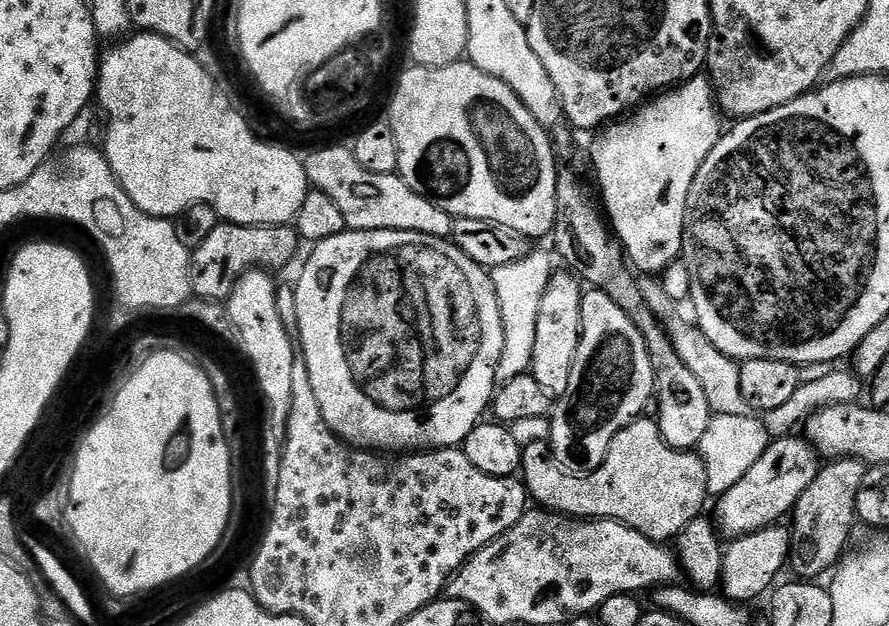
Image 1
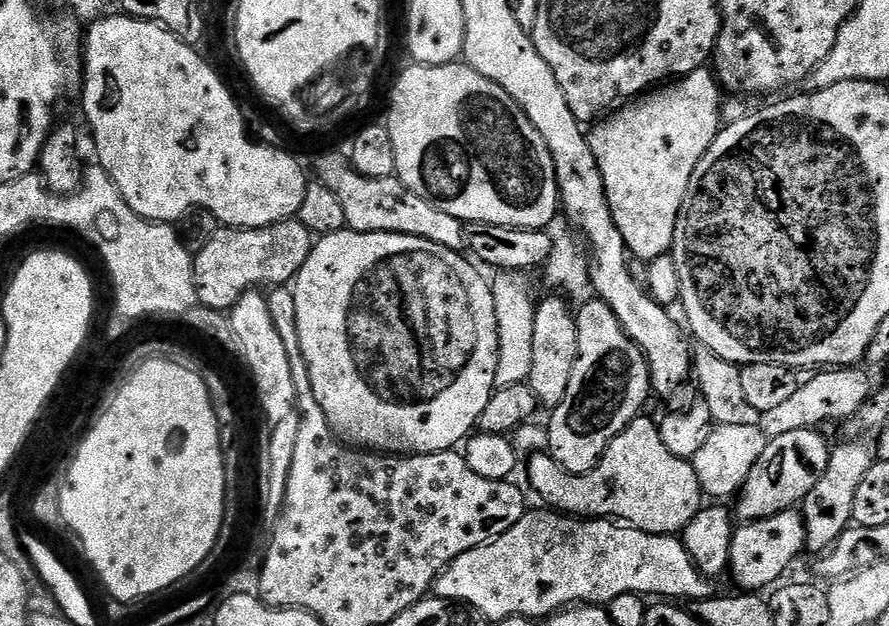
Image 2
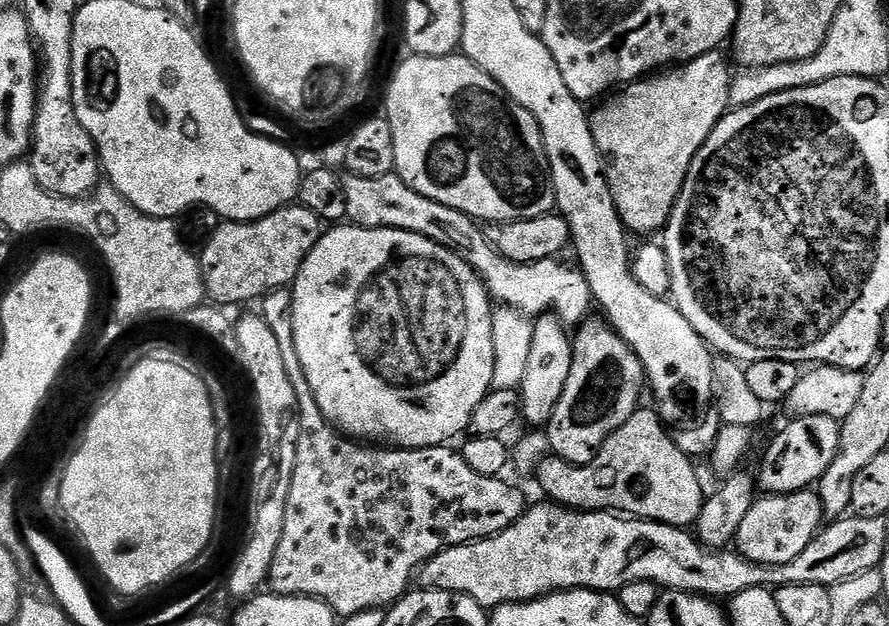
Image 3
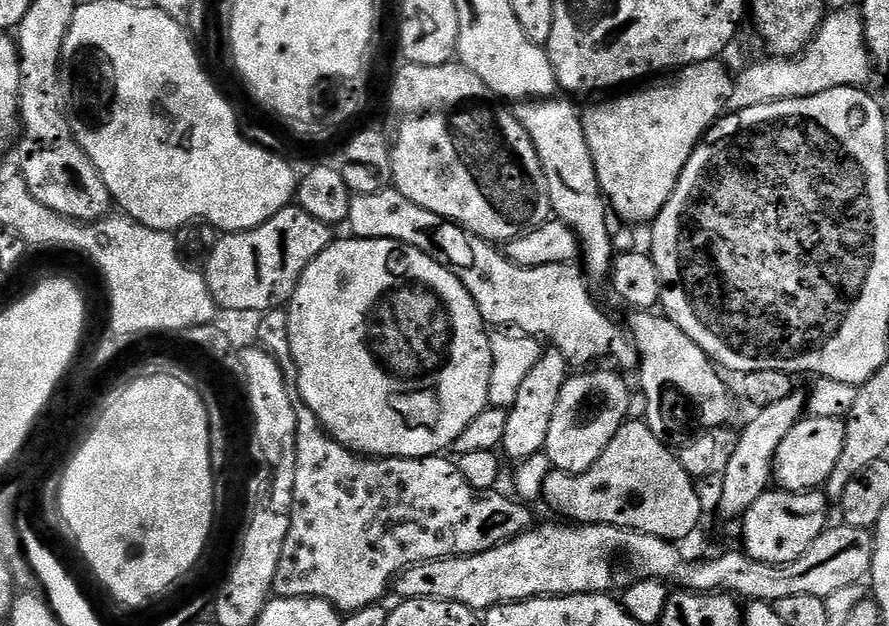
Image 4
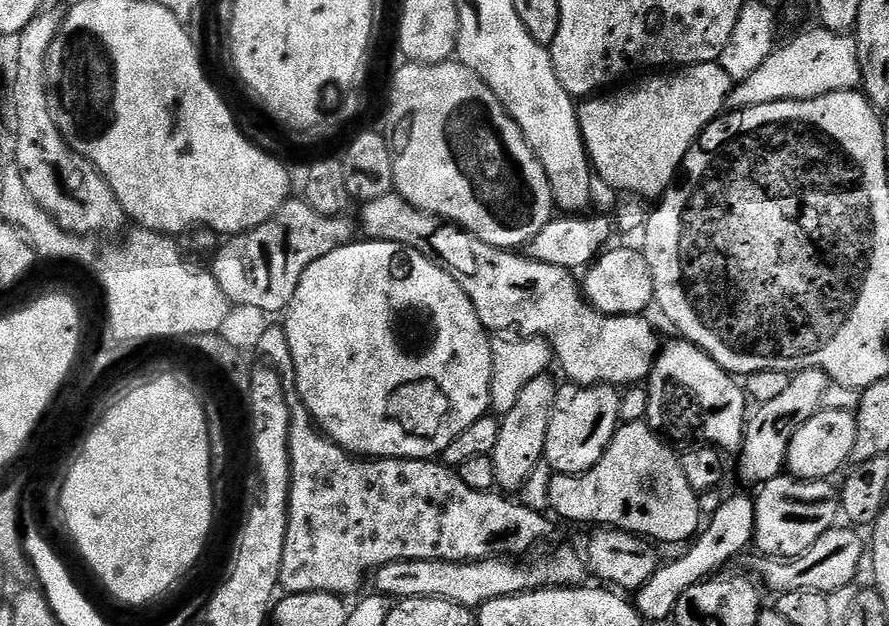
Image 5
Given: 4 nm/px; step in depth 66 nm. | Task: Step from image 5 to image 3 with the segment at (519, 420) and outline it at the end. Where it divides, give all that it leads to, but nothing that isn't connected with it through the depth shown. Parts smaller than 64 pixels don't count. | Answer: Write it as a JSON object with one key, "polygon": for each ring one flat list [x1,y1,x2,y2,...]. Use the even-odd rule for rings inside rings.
{"polygon":[[545,314,535,321,532,325,532,342,530,344,530,362,526,366,526,374,524,375,524,383,518,392,518,399,522,409,523,423,530,425,533,429,543,429,550,421,554,410,558,406,558,402,562,398,562,392,566,390,566,382,570,378,570,370,572,369,572,357,574,355,574,340,571,335,566,333,565,325,556,319,555,315]]}

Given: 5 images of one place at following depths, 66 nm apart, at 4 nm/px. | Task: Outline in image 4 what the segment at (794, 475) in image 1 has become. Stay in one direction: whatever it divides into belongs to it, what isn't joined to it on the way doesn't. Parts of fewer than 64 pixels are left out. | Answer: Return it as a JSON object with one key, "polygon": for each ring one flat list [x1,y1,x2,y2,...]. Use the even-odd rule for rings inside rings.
{"polygon":[[805,415,794,426,794,430,790,430,786,438,782,438,778,454,774,454,773,481,786,492,811,492,823,489,830,474,834,474,834,466,838,466,838,458,842,458,845,438,843,419]]}

